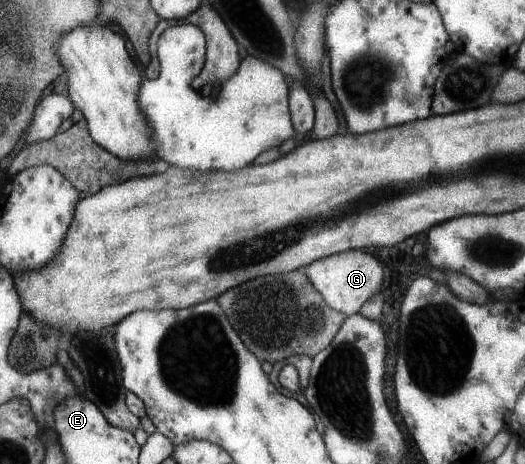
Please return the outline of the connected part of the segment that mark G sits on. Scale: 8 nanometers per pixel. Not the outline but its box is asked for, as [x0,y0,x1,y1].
[303,249,383,317]

